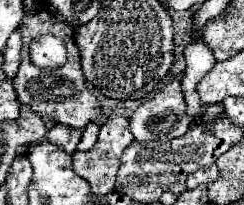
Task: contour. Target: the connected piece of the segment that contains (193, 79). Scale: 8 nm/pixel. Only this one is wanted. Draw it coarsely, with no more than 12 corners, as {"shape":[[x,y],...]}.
{"shape":[[202,41],[184,51],[182,91],[188,115],[212,123],[224,107],[202,109],[196,83],[214,67],[216,59]]}

